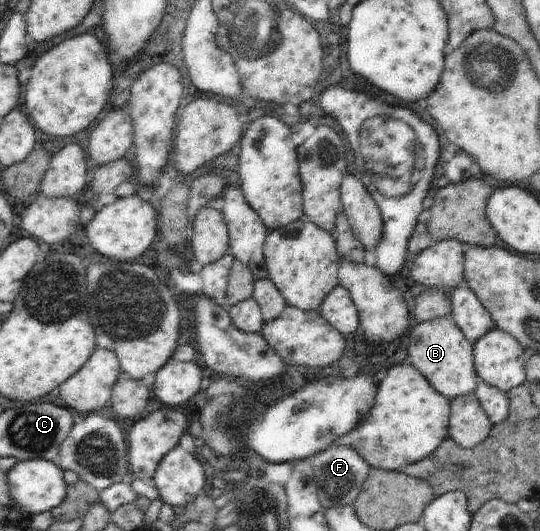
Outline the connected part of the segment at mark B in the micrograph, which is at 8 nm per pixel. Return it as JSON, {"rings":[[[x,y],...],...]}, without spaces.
{"rings":[[[444,316],[418,324],[406,341],[406,352],[410,363],[422,372],[430,385],[452,401],[474,392],[480,382],[473,364],[473,344],[450,316]]]}

